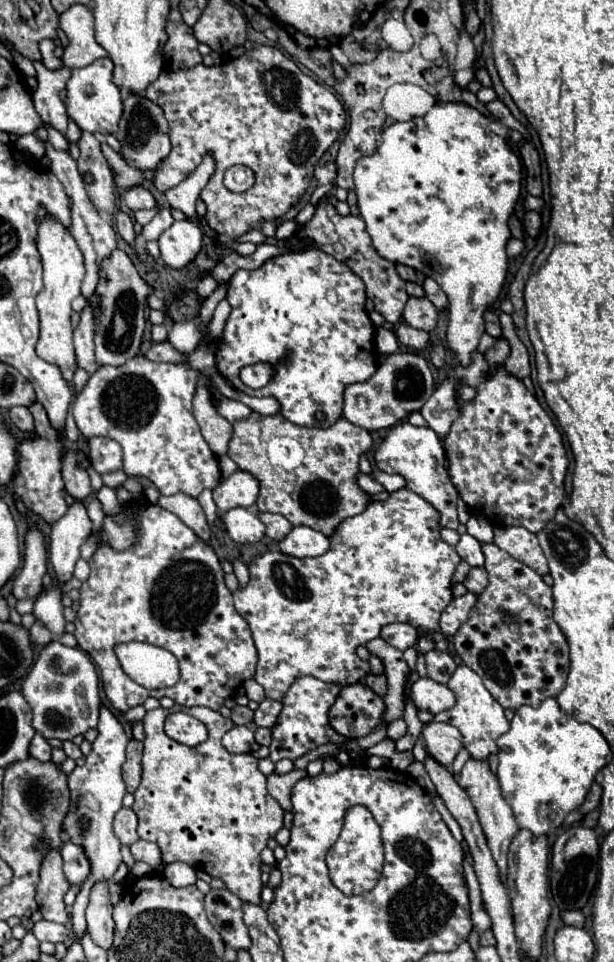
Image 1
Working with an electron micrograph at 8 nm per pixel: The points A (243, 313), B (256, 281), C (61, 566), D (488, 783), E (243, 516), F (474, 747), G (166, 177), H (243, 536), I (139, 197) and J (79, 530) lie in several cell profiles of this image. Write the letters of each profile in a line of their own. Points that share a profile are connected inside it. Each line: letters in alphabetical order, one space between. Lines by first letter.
A B
C J
D
E H
F
G
I

